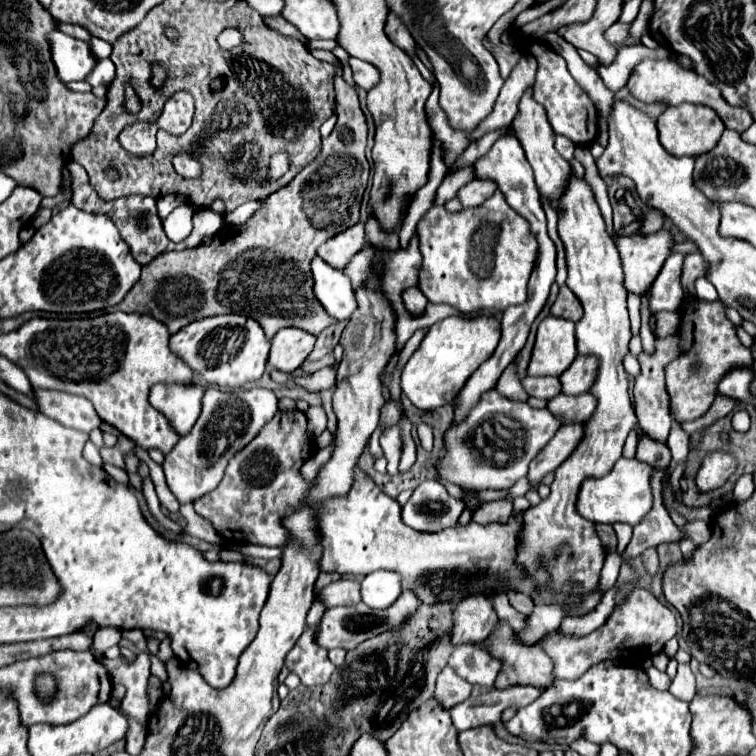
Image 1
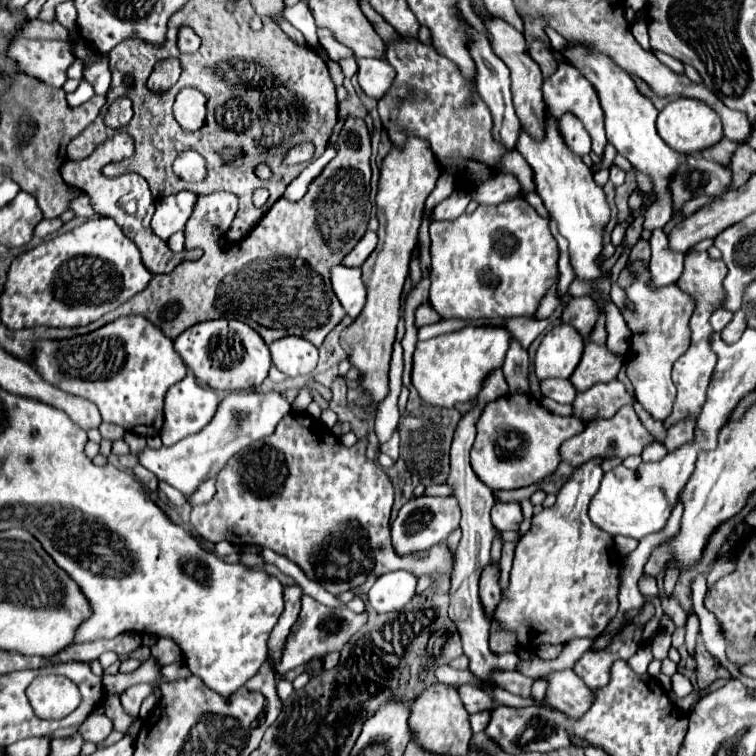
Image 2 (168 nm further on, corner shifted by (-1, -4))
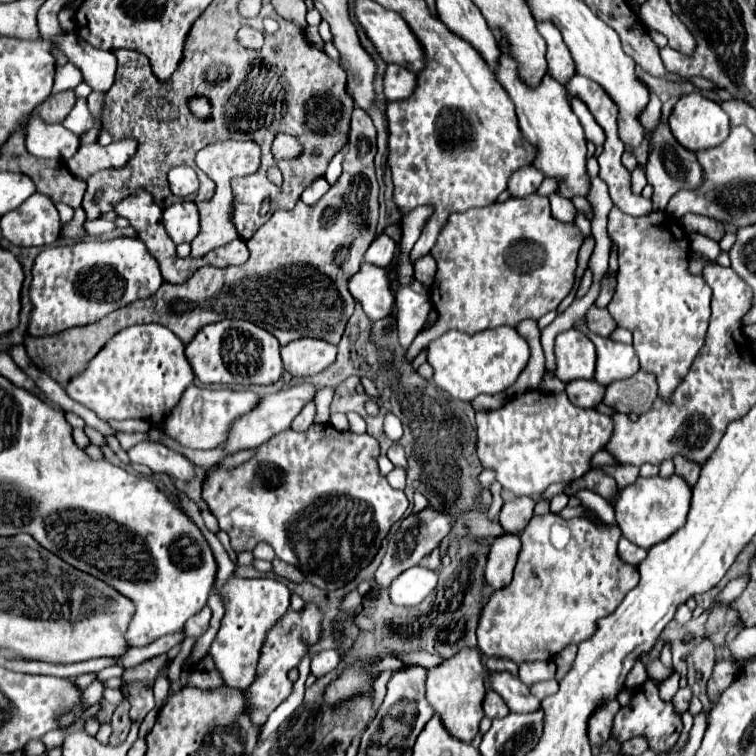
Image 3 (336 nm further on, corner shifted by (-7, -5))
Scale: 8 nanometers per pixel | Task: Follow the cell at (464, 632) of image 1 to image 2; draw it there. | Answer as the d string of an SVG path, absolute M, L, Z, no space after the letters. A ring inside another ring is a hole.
M489 564L479 582L479 596L481 596L481 604L487 612L487 616L493 616L493 612L501 600L501 588L499 588L497 580L499 580L499 566Z

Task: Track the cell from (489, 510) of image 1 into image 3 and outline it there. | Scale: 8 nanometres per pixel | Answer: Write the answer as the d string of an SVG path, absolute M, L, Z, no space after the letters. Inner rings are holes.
M515 497L507 501L501 509L499 523L507 533L521 533L529 519L533 517L535 501L531 497Z

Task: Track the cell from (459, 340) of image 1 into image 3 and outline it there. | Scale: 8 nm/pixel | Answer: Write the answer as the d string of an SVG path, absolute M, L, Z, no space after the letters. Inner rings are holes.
M497 327L475 335L447 331L437 341L429 343L427 361L435 369L435 383L439 389L449 393L453 399L473 401L481 393L495 395L511 387L525 369L529 355L531 349L525 337L521 337L513 327Z

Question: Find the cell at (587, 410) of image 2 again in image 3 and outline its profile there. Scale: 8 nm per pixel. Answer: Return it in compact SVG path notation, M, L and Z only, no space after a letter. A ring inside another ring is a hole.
M639 371L629 379L615 381L607 387L607 393L603 397L605 405L611 405L619 413L635 413L643 415L653 407L653 401L657 399L657 383L651 373Z

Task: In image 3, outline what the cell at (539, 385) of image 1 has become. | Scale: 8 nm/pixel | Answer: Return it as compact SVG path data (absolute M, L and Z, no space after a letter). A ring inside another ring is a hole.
M577 379L567 383L567 395L577 407L597 407L603 401L605 387L591 379Z

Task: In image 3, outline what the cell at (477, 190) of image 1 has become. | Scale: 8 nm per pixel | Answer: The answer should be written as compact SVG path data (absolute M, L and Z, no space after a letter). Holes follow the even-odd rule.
M527 165L527 167L521 167L517 169L511 179L509 179L509 191L513 197L525 197L525 195L531 195L539 189L539 185L543 183L545 175L535 167L535 165Z

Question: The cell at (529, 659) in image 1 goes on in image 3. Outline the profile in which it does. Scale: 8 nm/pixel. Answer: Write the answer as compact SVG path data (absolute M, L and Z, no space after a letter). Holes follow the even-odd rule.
M609 701L607 705L603 705L593 713L593 717L589 719L591 745L601 747L611 737L611 725L613 725L613 717L617 715L617 709L619 709L619 703Z

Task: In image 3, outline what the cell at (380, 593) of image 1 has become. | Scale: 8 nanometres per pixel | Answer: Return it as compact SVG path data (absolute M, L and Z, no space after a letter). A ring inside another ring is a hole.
M415 565L401 573L389 587L389 597L395 605L415 607L419 605L437 585L437 571Z

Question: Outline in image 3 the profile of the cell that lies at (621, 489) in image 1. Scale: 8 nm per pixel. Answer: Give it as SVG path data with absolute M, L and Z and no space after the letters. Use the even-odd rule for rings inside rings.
M659 475L647 479L639 477L633 485L621 489L619 501L615 505L615 517L619 529L631 543L643 549L651 549L653 545L671 537L685 523L689 501L691 489L685 481L681 481L679 475L671 475L671 479L661 479Z

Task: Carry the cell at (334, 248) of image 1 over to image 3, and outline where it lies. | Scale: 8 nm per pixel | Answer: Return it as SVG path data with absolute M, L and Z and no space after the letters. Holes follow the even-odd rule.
M381 235L369 247L369 251L365 255L365 261L373 263L377 267L389 267L391 261L395 259L395 253L397 253L397 243L391 237Z

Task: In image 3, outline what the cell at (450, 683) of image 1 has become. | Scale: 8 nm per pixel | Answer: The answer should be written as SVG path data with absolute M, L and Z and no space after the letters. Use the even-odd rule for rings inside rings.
M487 693L485 697L485 703L483 703L483 711L485 711L485 717L489 719L495 719L495 717L507 717L509 715L509 707L505 705L505 701L501 699L499 693Z

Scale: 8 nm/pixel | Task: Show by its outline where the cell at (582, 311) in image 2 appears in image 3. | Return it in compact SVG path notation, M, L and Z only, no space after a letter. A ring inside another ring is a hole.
M591 307L585 315L587 319L587 325L593 333L601 335L601 337L609 337L615 329L617 329L617 323L615 319L609 315L607 309L599 309L599 307Z

